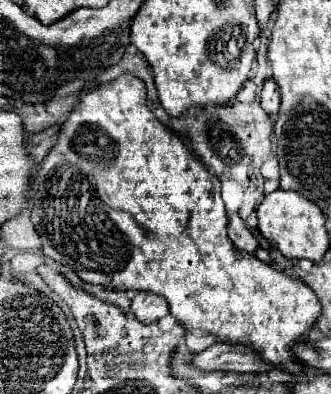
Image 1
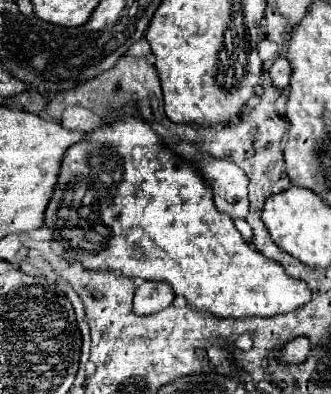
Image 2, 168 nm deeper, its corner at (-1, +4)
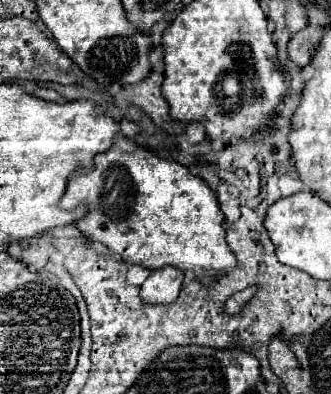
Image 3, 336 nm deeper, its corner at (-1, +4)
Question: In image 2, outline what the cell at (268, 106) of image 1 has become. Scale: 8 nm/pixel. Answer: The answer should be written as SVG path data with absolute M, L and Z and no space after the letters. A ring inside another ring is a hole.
M279 56L275 62L273 62L273 66L271 66L271 70L269 70L269 78L271 78L271 82L273 82L273 86L277 88L277 90L287 90L287 86L289 86L289 76L291 76L291 66L289 66L289 62L285 60L285 56Z

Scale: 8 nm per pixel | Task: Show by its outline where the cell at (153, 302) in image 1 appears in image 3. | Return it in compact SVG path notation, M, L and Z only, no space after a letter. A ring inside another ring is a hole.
M175 266L153 270L141 286L141 298L147 304L169 304L179 296L185 274Z

